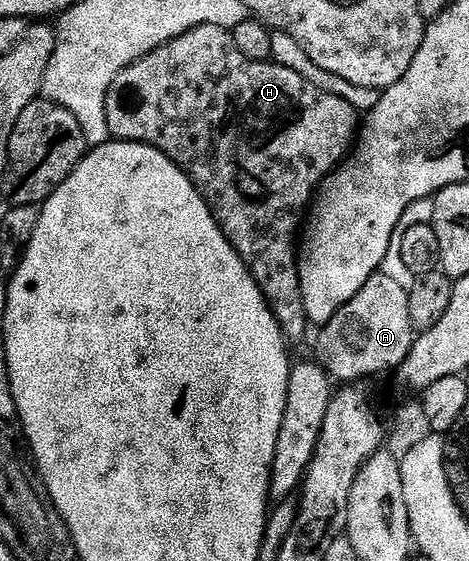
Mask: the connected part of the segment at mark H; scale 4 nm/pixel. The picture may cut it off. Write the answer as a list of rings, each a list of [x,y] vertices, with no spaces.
[[[198,26],[169,40],[163,46],[158,46],[156,50],[149,52],[141,60],[129,64],[129,68],[122,70],[117,76],[117,80],[113,80],[113,84],[109,88],[105,100],[105,112],[109,120],[109,132],[112,139],[120,142],[143,142],[146,146],[155,146],[191,177],[191,182],[199,189],[199,195],[207,201],[207,207],[223,230],[224,236],[230,240],[232,248],[239,253],[241,260],[247,265],[247,270],[253,276],[253,280],[259,286],[259,291],[265,296],[273,316],[279,321],[284,338],[288,343],[295,344],[306,336],[307,330],[309,331],[305,300],[301,296],[297,235],[300,233],[305,211],[312,205],[313,195],[323,185],[327,175],[348,157],[349,151],[356,141],[361,118],[348,102],[341,100],[341,96],[333,96],[329,92],[318,90],[313,83],[299,73],[298,69],[291,67],[290,70],[287,66],[278,66],[277,62],[275,60],[270,62],[249,60],[245,56],[241,56],[241,52],[237,52],[237,44],[233,40],[230,30],[225,30],[221,26]]]

